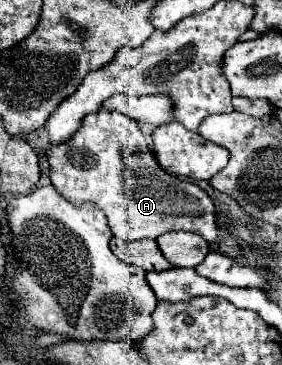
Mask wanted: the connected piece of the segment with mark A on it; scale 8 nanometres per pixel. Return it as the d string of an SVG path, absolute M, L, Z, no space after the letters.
M98 109L82 123L80 135L48 151L54 189L72 205L96 205L104 211L114 237L122 241L158 239L168 231L192 231L208 243L216 239L214 203L198 185L162 171L148 151L136 121L114 109Z

